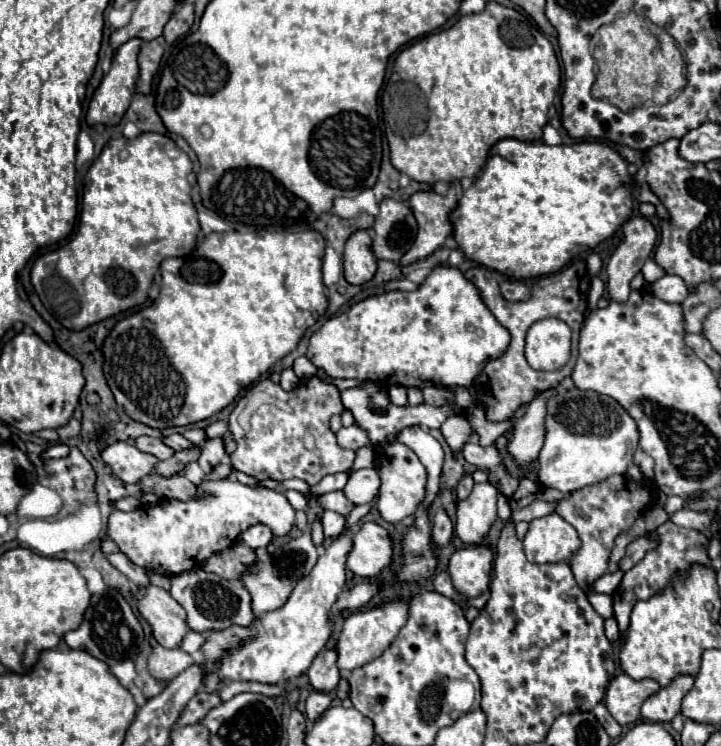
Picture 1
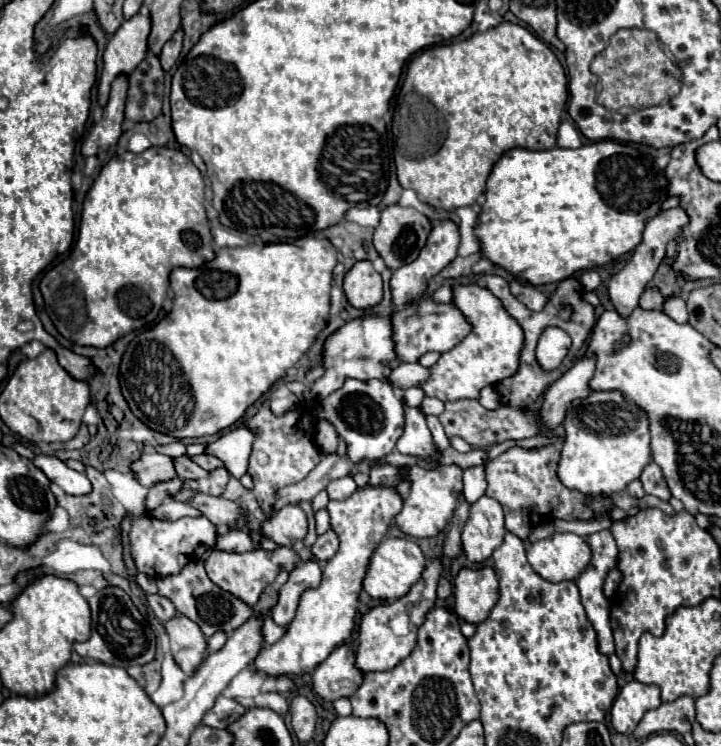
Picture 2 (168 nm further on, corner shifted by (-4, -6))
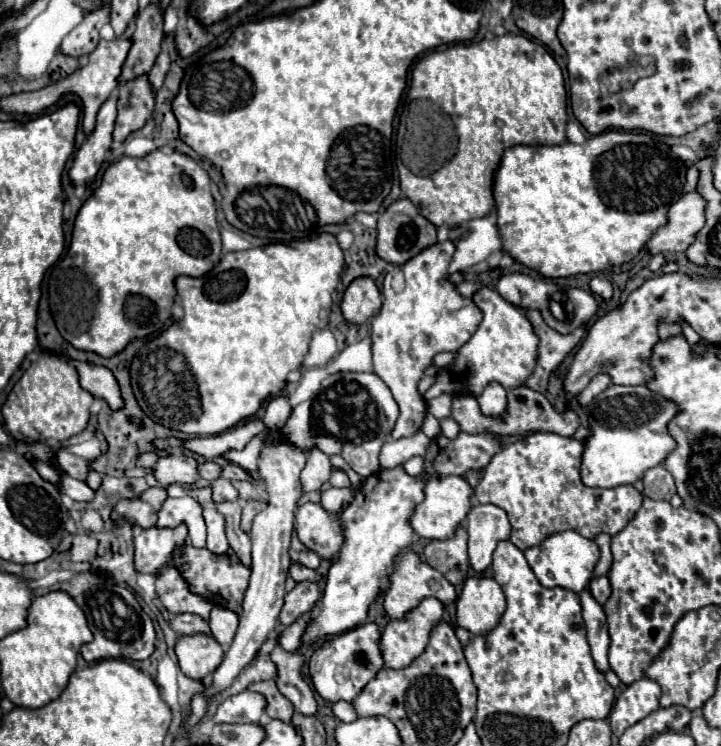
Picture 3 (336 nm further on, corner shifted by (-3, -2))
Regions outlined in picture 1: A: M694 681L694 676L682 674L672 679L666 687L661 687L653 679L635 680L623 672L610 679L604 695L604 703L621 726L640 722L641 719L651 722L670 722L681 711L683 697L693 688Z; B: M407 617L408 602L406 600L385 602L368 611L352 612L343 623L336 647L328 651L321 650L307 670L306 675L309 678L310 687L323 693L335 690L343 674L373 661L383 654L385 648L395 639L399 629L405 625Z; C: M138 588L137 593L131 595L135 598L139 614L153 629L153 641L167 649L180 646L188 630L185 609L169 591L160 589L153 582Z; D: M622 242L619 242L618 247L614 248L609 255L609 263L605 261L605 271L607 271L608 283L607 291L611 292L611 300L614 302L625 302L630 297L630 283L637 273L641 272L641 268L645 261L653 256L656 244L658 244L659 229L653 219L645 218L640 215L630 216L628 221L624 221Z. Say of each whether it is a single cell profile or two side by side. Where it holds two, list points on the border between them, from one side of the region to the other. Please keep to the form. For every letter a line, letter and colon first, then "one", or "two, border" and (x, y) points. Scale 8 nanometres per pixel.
A: two, border (661, 687), (642, 703), (640, 707), (642, 718)
B: two, border (335, 648), (336, 666), (343, 673)
C: one
D: one

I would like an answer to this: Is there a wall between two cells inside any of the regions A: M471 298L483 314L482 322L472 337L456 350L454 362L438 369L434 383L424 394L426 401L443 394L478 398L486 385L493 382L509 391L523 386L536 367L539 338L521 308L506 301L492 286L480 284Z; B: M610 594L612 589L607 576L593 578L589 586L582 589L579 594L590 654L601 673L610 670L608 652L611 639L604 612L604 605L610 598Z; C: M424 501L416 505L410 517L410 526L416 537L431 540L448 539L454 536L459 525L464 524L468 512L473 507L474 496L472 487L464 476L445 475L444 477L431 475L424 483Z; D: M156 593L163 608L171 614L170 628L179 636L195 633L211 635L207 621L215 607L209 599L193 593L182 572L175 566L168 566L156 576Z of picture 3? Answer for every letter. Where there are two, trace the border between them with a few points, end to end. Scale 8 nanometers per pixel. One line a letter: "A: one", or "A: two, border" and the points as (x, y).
A: one
B: two, border (589, 586), (588, 590), (603, 606)
C: one
D: two, border (171, 615), (180, 612), (192, 612), (198, 614), (206, 622)

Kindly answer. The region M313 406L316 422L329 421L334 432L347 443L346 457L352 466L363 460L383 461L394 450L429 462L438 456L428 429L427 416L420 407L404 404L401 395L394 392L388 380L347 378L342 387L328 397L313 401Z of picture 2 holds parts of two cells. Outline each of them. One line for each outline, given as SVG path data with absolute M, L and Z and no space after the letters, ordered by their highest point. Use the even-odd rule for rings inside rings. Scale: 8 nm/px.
M347 378L342 387L328 397L313 401L316 422L324 420L333 425L334 432L347 443L346 457L352 466L363 460L383 461L396 450L398 437L404 428L403 405L401 395L394 392L388 380L382 379L360 381Z
M404 404L403 410L404 428L401 437L398 437L396 451L429 462L436 460L438 451L428 429L427 416L420 407Z

